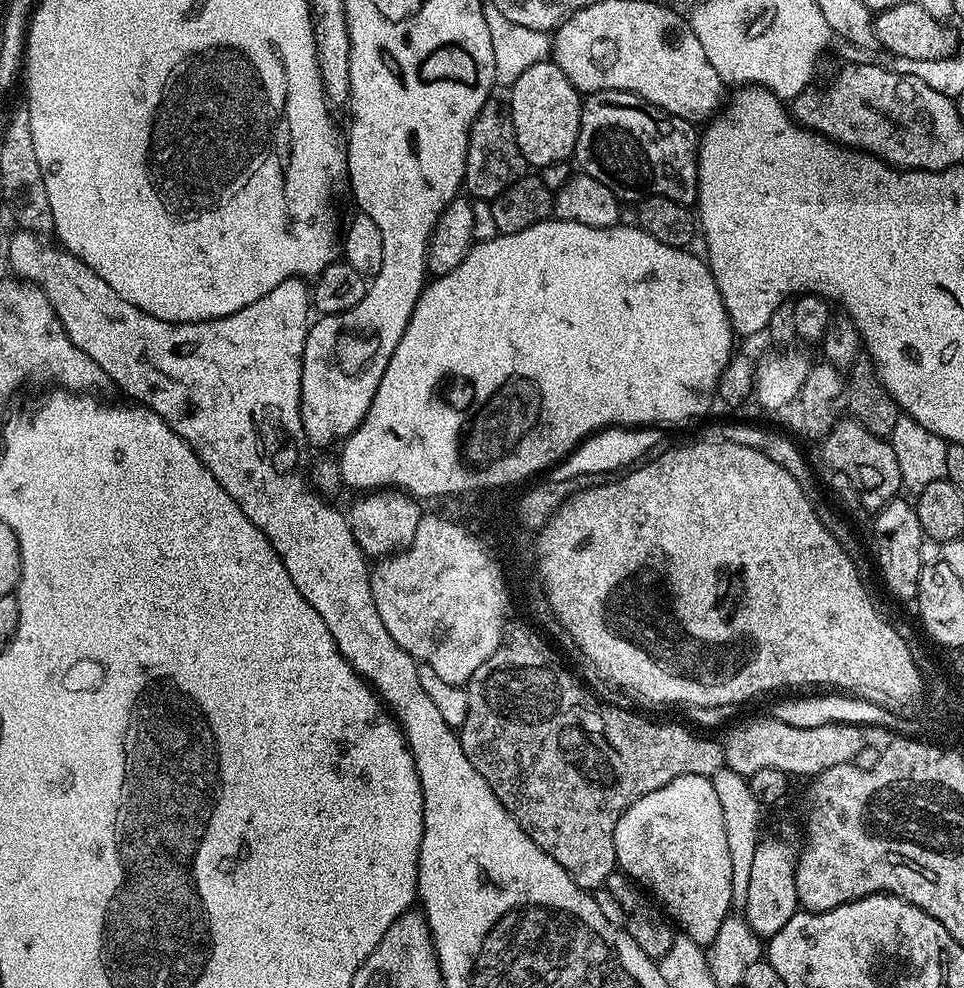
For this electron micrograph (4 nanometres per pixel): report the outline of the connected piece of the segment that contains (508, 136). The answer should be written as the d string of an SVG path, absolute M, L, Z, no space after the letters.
M490 98L482 106L478 118L468 131L468 149L466 150L466 170L464 171L463 191L473 201L491 202L498 198L514 182L518 182L529 171L522 150L518 150L518 138L514 134L514 122L509 105L497 98Z

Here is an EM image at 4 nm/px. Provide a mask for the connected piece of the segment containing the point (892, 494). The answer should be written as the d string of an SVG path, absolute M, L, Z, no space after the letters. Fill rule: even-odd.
M841 418L823 437L820 460L824 463L822 480L836 491L836 496L844 504L857 508L860 512L875 514L882 506L897 499L901 491L898 458L894 458L891 443L885 437L870 434L866 426L857 420Z

